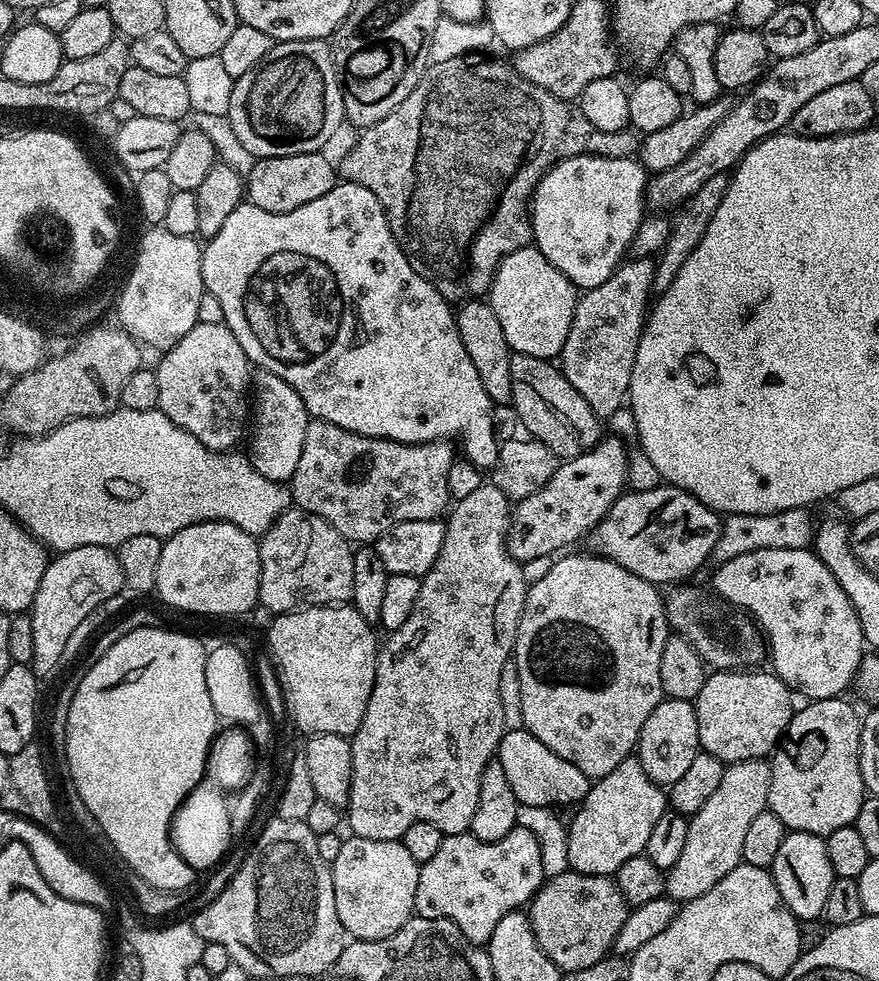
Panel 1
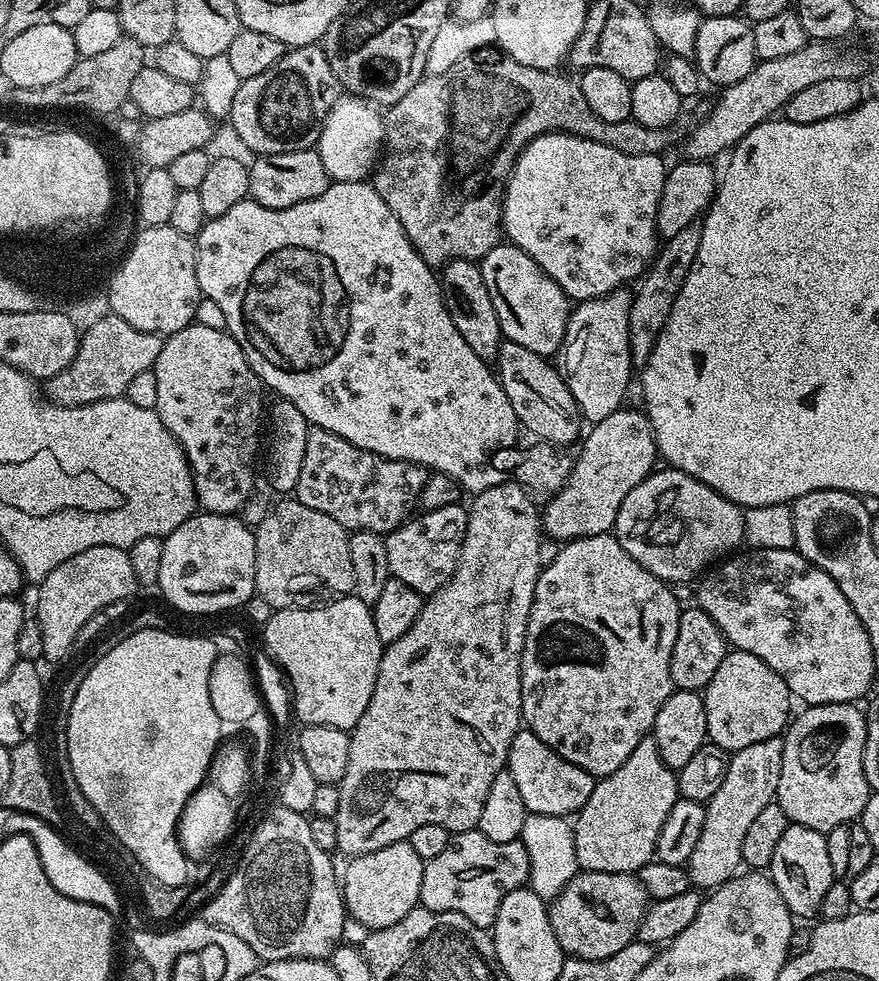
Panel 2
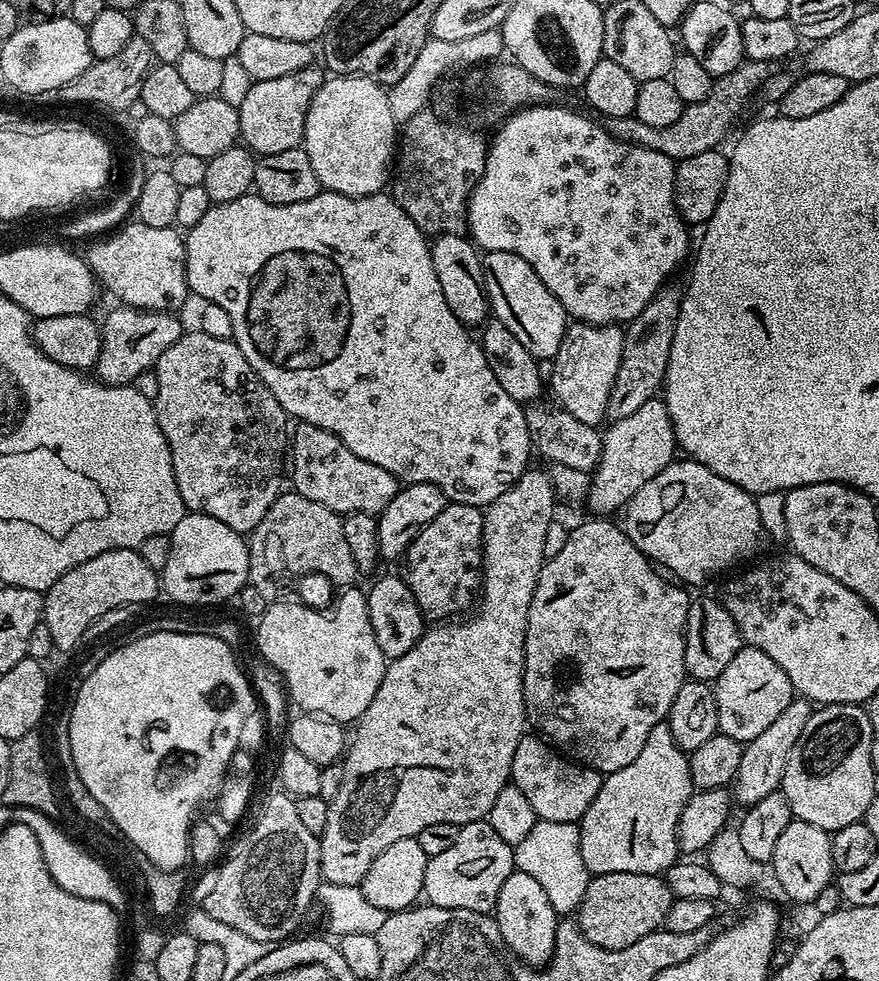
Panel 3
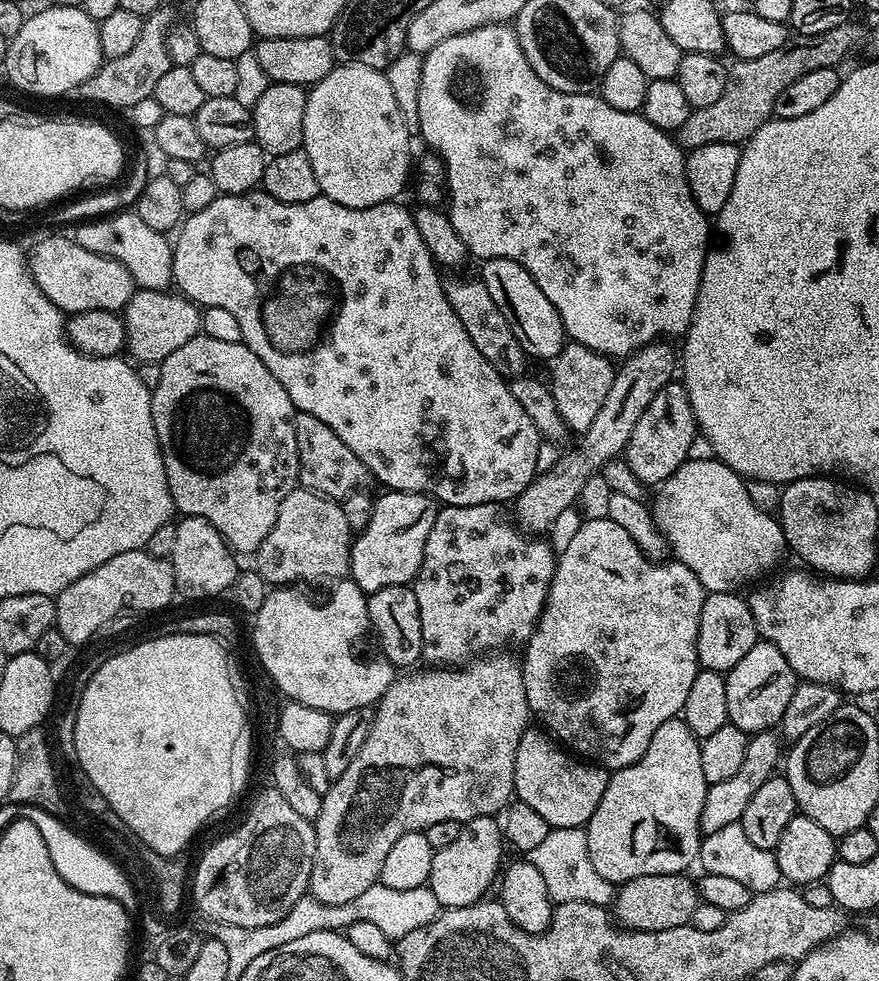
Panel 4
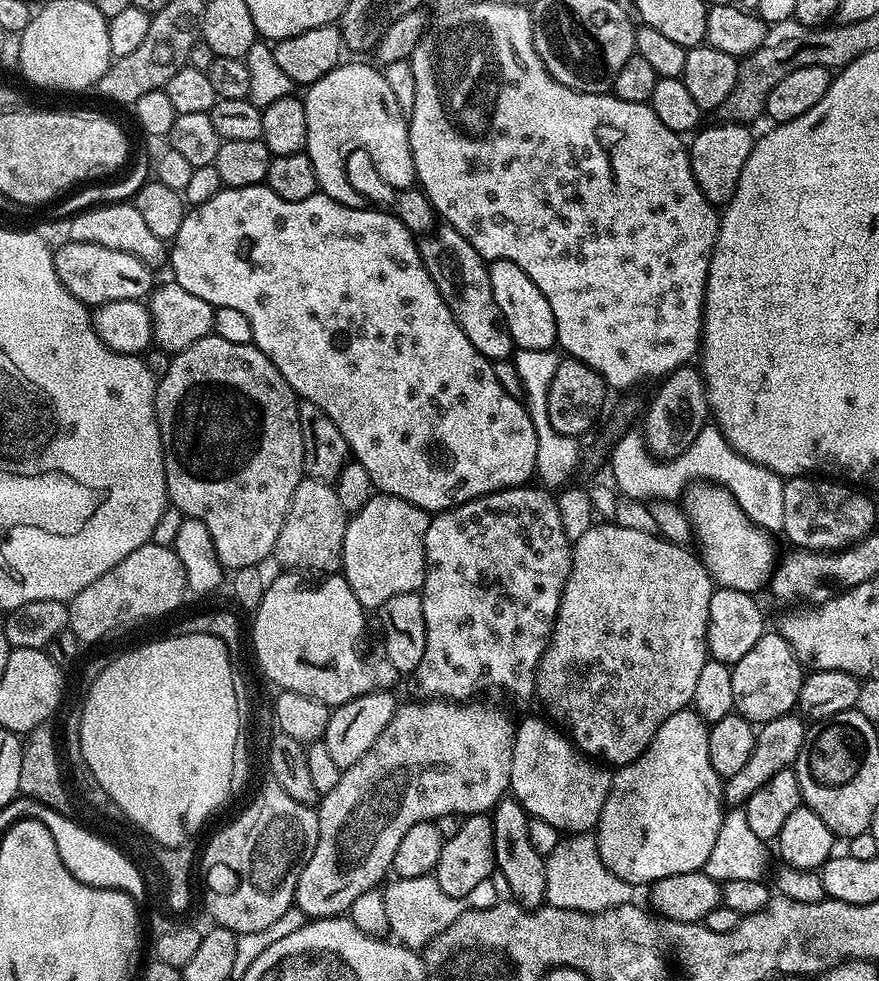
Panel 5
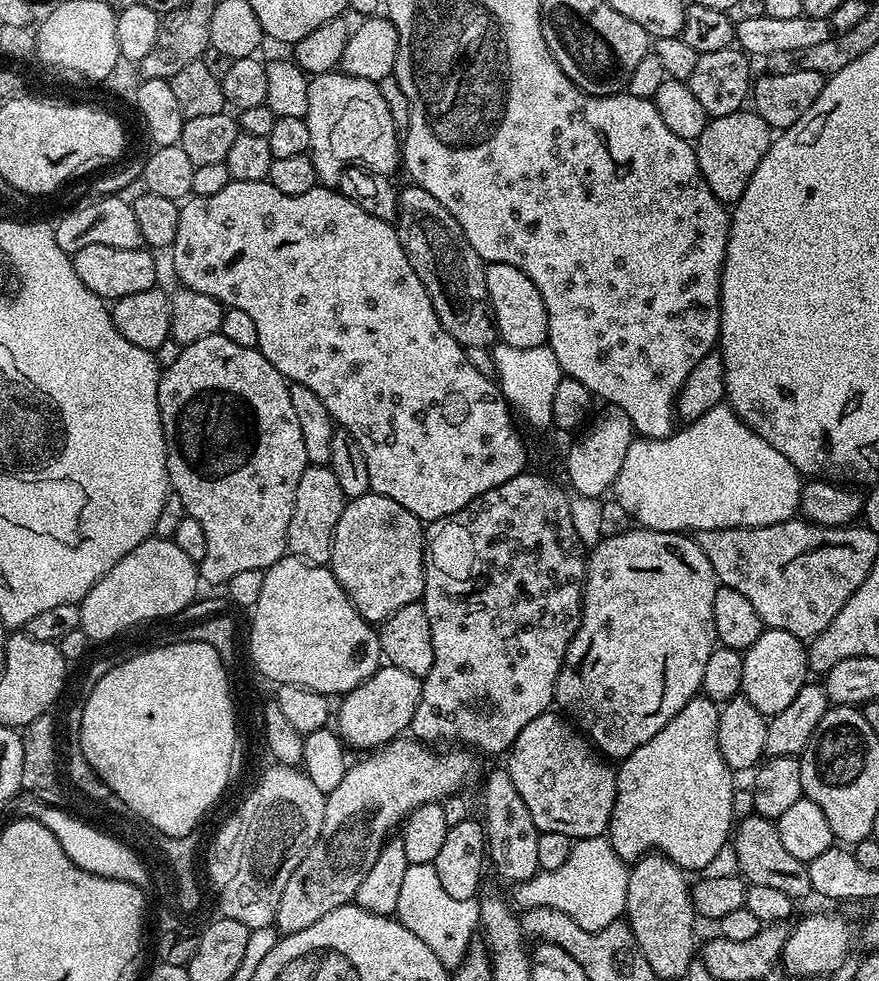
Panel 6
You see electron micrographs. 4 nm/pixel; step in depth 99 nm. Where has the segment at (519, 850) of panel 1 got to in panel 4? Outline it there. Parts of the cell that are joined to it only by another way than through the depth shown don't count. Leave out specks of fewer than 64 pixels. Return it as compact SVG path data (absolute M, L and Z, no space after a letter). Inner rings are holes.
M496 816L465 820L458 830L458 839L451 846L435 849L430 862L427 887L438 898L441 909L461 908L479 904L489 895L488 887L497 883L502 872L500 855L506 849L502 839L502 824Z

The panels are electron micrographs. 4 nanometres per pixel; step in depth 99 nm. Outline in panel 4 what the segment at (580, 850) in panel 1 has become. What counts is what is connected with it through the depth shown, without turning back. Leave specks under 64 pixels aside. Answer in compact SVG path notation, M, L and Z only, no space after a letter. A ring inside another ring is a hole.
M682 718L662 722L662 726L658 726L658 731L654 733L654 738L650 738L650 746L646 746L646 754L642 754L642 758L638 758L638 762L634 762L625 768L615 769L609 775L606 794L602 794L602 802L598 802L598 810L594 810L594 814L588 819L586 846L590 850L590 862L593 864L594 870L598 870L598 874L602 874L602 878L606 878L614 886L622 885L627 880L642 878L646 874L687 873L689 871L688 867L697 863L700 854L702 839L700 819L702 818L702 802L706 802L708 786L706 777L702 775L702 754L700 753L700 740L698 737L692 733L690 726L686 726L686 722Z

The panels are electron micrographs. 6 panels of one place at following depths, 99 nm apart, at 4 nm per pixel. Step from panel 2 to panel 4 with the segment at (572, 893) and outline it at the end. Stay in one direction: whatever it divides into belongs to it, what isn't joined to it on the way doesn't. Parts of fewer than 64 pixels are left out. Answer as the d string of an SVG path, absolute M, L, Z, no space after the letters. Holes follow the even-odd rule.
M675 872L674 874L646 874L642 878L634 878L633 880L627 880L626 883L619 885L614 892L614 920L615 923L619 924L621 928L627 928L634 932L653 932L654 930L674 930L678 926L688 924L691 921L694 910L698 905L701 904L700 889L695 879L691 880L691 875L681 874Z

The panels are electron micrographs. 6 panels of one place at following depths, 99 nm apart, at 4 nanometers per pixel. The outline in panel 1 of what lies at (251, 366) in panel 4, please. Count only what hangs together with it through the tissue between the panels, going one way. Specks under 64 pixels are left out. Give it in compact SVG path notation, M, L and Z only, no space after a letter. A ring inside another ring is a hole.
M197 322L172 348L163 353L160 365L155 365L158 378L158 402L157 408L170 422L177 424L182 430L194 434L202 446L206 446L212 452L227 452L237 447L240 435L245 435L246 425L250 420L250 361L248 356L238 346L238 338L228 325L202 324Z

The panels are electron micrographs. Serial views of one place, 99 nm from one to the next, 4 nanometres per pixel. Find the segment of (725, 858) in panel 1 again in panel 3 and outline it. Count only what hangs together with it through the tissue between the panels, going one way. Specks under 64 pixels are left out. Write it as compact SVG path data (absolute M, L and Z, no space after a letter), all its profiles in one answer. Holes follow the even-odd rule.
M793 698L790 706L778 714L778 719L758 734L758 738L747 741L744 744L742 763L738 765L738 774L734 781L734 800L737 805L749 806L756 802L762 802L766 794L777 791L785 783L788 763L790 762L790 750L796 748L798 738L806 730L806 722L810 722L814 711L812 701L803 698Z

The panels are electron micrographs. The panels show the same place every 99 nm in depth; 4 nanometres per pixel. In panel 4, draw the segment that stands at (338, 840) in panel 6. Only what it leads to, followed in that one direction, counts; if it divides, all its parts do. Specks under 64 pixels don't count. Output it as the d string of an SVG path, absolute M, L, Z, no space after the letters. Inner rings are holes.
M496 650L491 654L481 655L475 660L469 660L463 666L428 666L423 670L425 672L416 672L417 670L409 671L407 674L397 675L392 681L390 690L386 690L386 694L382 694L380 703L375 705L372 725L366 734L366 742L362 742L362 750L358 750L358 754L354 758L354 762L350 762L350 766L346 766L346 770L342 770L342 774L328 786L328 791L323 793L324 801L322 802L322 810L318 814L318 818L314 821L316 830L316 849L314 850L314 862L310 870L310 882L308 883L308 892L318 902L326 902L330 906L338 906L346 902L354 902L354 898L358 898L358 894L362 894L365 890L370 890L370 886L374 886L380 879L380 871L382 870L382 862L386 862L386 854L390 854L390 846L394 846L394 842L398 842L398 838L402 838L402 834L410 834L411 832L423 832L425 828L434 826L434 822L450 822L451 820L465 821L473 820L474 818L482 818L483 816L496 816L503 813L504 809L509 804L513 803L516 787L514 786L514 758L518 754L518 742L522 742L522 734L529 731L530 713L528 703L526 702L526 686L524 685L524 669L521 661L516 660L512 656L507 656L507 651Z

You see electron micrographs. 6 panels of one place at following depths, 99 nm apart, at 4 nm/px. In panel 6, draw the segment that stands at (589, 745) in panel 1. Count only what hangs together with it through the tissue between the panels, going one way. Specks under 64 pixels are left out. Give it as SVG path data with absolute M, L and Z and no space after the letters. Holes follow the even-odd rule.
M633 526L617 536L604 537L587 553L584 599L580 601L580 625L566 650L566 658L558 674L554 704L605 757L619 762L634 754L634 750L638 750L642 742L650 742L650 738L654 738L654 734L658 734L658 730L662 730L662 726L666 726L666 722L670 722L670 718L674 718L674 714L678 714L678 710L682 710L682 706L686 706L686 702L693 700L700 692L706 662L718 646L714 630L714 594L717 587L718 581L714 574L714 566L710 566L710 558L706 558L695 539L683 531L659 532L653 528Z

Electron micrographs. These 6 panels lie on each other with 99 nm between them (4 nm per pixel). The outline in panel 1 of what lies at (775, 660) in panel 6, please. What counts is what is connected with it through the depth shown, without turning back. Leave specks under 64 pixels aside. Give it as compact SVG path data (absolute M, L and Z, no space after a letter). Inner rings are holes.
M716 670L706 678L702 690L695 698L698 714L698 738L701 749L714 758L724 761L725 765L737 764L743 760L763 760L771 757L781 740L785 739L788 724L792 721L793 689L780 681L780 677L771 670Z

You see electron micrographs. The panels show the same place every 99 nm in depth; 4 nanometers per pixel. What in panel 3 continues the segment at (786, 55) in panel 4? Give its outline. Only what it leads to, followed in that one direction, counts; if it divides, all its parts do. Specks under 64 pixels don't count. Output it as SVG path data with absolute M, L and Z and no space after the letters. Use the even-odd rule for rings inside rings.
M745 59L730 74L715 77L710 86L710 94L702 102L686 104L682 114L671 126L646 126L635 114L622 118L603 117L602 127L614 138L627 144L642 146L646 150L658 150L673 162L694 158L694 154L706 154L721 147L720 143L728 136L728 131L736 124L736 119L744 112L744 107L752 100L752 95L765 87L770 77L770 65L766 62Z

